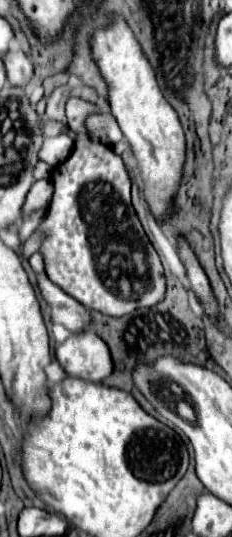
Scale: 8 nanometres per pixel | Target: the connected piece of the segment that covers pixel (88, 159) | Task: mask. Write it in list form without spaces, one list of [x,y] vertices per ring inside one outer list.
[[[71,98],[67,102],[67,126],[77,134],[77,142],[71,156],[51,172],[55,184],[53,200],[35,232],[43,236],[39,254],[45,260],[45,272],[51,282],[89,310],[97,310],[107,316],[125,316],[137,308],[155,306],[165,294],[165,276],[161,260],[131,206],[131,182],[123,160],[113,154],[111,148],[93,140],[85,130],[83,122],[91,112],[101,110],[79,98]]]

